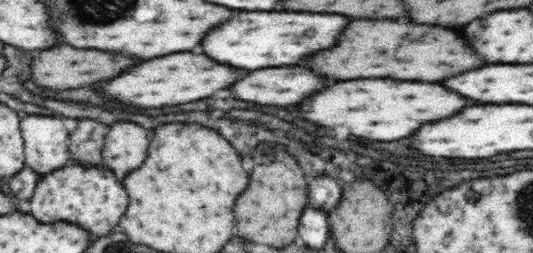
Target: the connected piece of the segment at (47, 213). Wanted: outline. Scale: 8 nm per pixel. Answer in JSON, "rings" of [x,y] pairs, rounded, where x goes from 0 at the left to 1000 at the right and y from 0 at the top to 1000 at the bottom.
{"rings":[[[133,632],[126,652],[73,708],[69,747],[58,779],[58,810],[62,810],[62,850],[77,881],[133,874],[148,881],[156,905],[171,913],[174,929],[197,929],[231,858],[242,810],[242,779],[231,747],[231,723],[205,668],[167,660],[156,640]]]}

